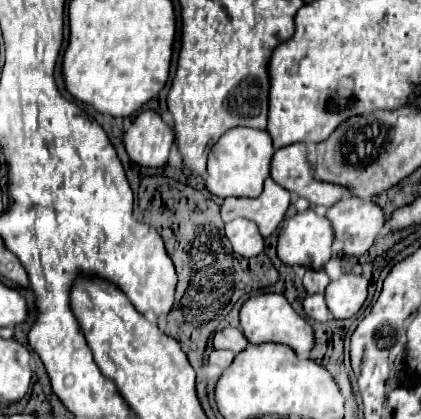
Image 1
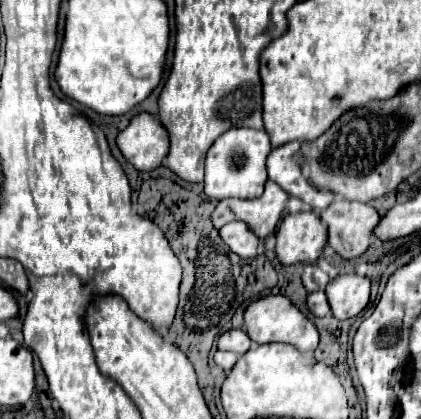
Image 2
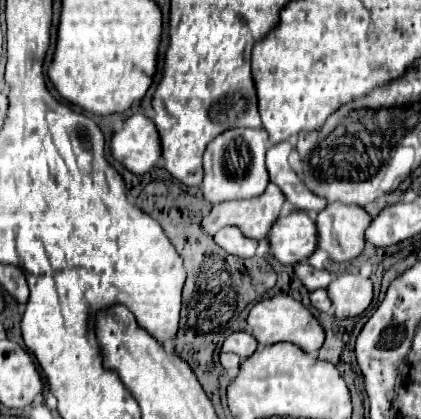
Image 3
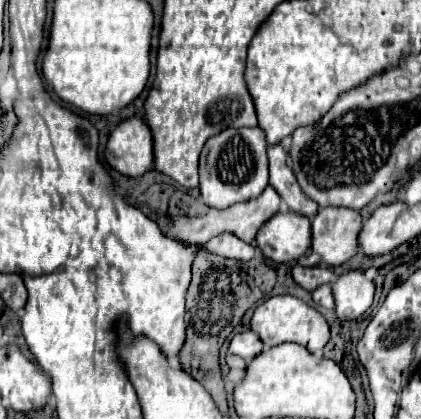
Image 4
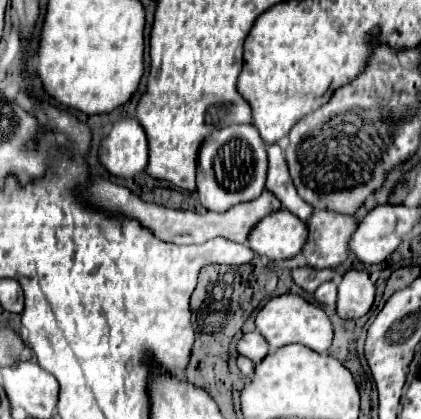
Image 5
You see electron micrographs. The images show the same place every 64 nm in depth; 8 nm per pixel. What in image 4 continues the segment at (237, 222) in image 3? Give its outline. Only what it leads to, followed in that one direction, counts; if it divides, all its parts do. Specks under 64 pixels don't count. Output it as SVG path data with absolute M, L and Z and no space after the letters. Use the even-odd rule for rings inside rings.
M266 186L266 190L264 190L258 198L232 204L232 206L228 206L228 208L224 208L224 210L210 208L208 214L198 216L198 218L176 218L176 220L166 220L164 216L154 214L152 210L148 210L148 208L142 206L142 204L136 204L136 202L134 202L134 206L138 206L140 210L144 210L144 214L148 214L150 218L154 218L166 236L196 244L196 242L208 242L212 236L216 236L216 234L220 234L220 232L234 232L236 236L240 236L240 238L246 240L246 242L256 242L258 230L280 210L280 202L282 202L282 200L280 200L280 196L272 190L272 186Z

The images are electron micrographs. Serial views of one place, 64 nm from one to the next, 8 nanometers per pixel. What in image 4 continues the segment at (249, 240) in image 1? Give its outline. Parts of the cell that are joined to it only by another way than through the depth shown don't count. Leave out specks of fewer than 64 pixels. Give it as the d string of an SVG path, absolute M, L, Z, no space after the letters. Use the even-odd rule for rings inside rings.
M222 232L218 236L214 236L206 248L210 252L216 252L224 258L234 258L234 260L252 260L254 258L254 252L256 252L256 246L254 244L248 244L244 240L240 240L238 236L232 236L230 232Z

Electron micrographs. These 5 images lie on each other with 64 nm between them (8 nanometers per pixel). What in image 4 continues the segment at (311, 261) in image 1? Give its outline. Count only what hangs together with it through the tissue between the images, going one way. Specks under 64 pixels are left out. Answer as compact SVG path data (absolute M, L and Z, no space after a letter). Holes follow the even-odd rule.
M278 212L260 230L256 246L274 262L296 262L310 250L310 218L296 212Z

